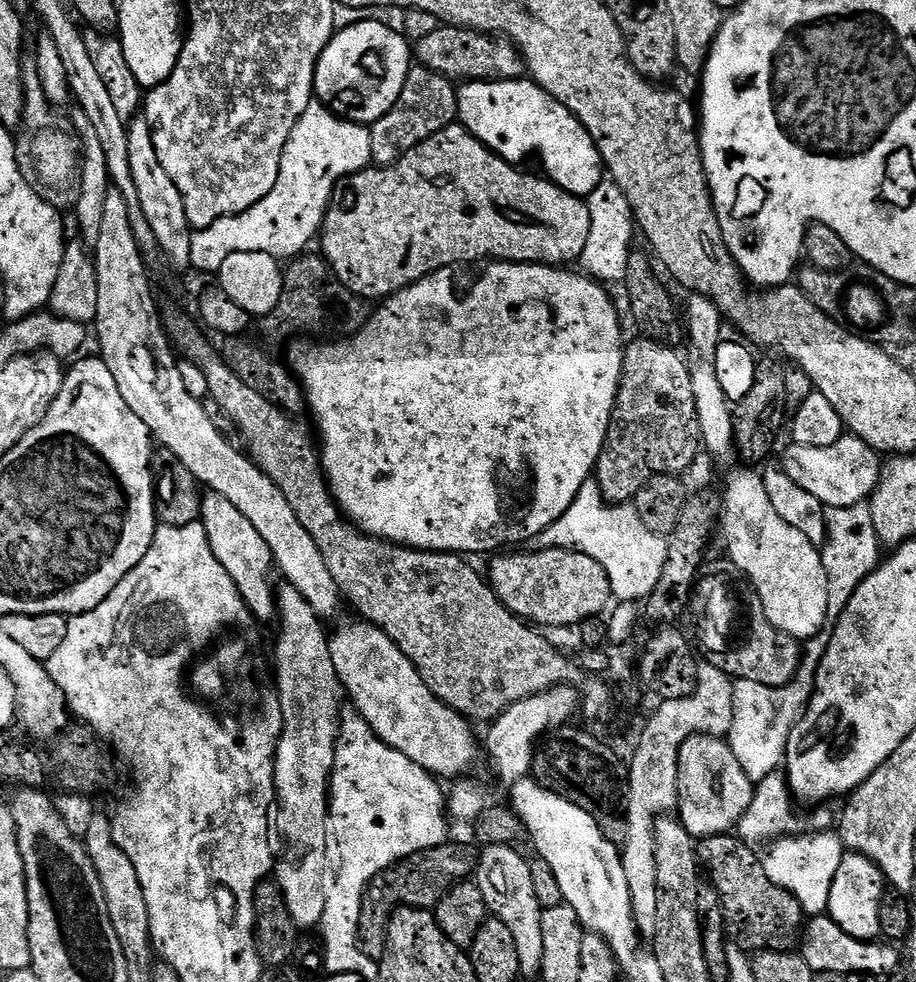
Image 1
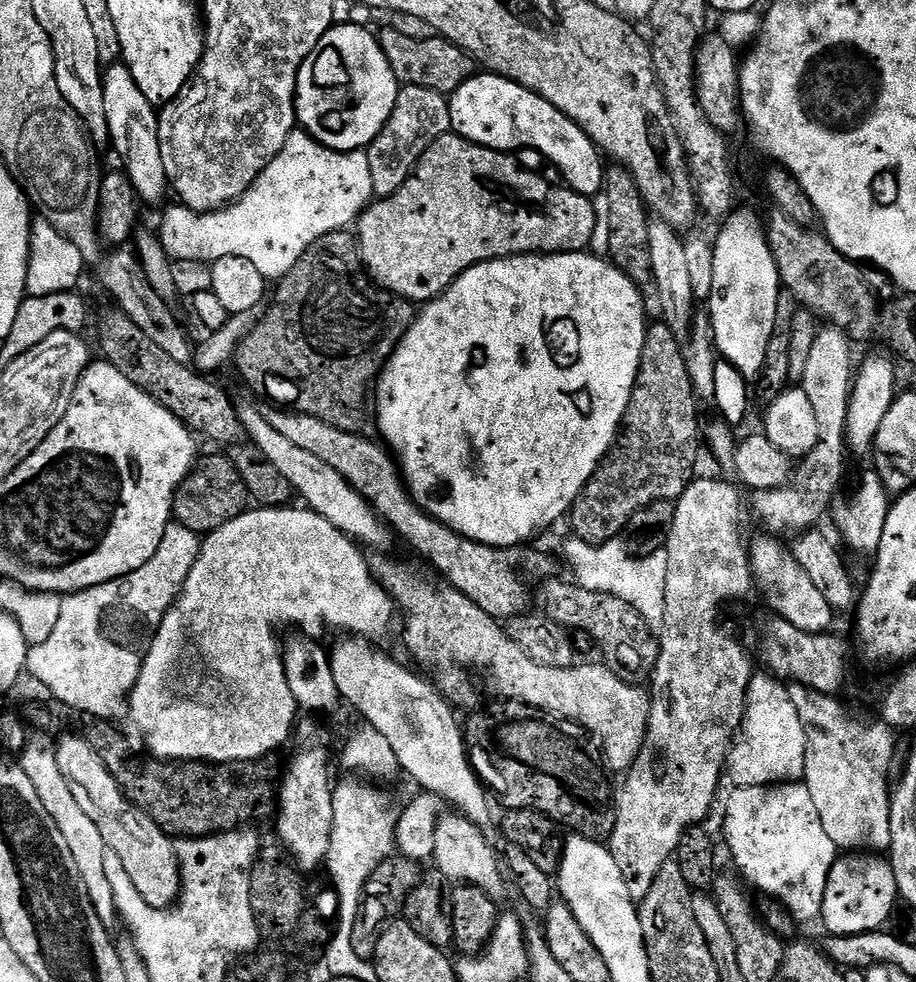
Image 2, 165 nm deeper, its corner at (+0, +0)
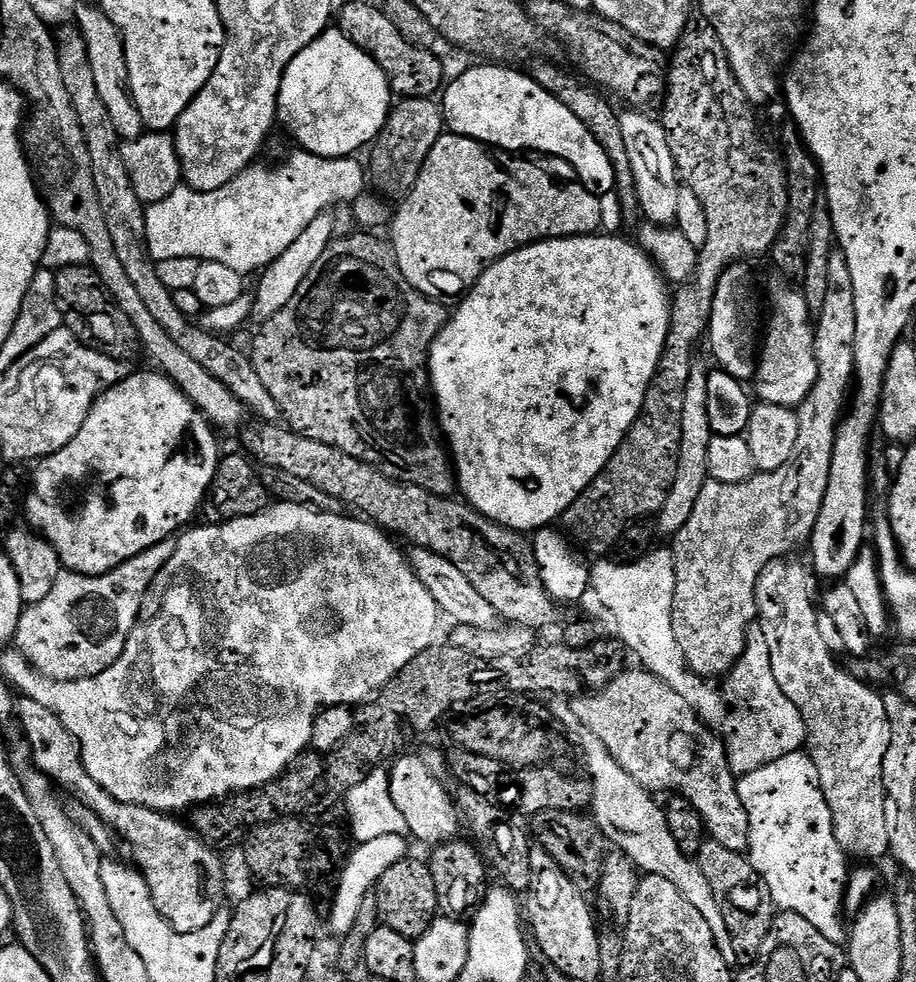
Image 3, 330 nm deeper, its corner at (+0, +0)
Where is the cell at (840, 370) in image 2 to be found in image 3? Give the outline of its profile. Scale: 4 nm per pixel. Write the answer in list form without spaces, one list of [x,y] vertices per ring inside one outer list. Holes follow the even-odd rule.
[[[836,250],[830,258],[830,291],[814,320],[816,381],[808,397],[795,409],[798,442],[794,442],[794,454],[790,454],[790,462],[778,470],[760,472],[746,482],[737,484],[709,479],[708,484],[702,486],[702,494],[698,494],[698,503],[690,513],[686,526],[682,526],[682,530],[678,530],[671,541],[670,551],[676,575],[672,607],[674,638],[678,638],[678,646],[686,658],[688,669],[697,676],[723,678],[732,671],[748,646],[748,629],[753,627],[757,619],[756,587],[762,570],[770,566],[770,562],[785,559],[799,544],[807,545],[811,541],[814,522],[818,522],[822,498],[826,498],[826,486],[830,482],[836,430],[846,408],[846,395],[854,384],[854,326],[858,326],[858,318],[854,314],[854,282],[850,282],[850,270],[843,252]]]

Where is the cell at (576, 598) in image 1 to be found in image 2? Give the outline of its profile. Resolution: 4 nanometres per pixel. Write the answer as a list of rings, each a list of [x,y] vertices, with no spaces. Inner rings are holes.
[[[291,410],[272,411],[276,412],[267,413],[268,421],[278,434],[294,442],[294,446],[302,446],[302,450],[314,454],[314,458],[322,458],[326,466],[334,466],[334,470],[338,470],[338,474],[342,474],[342,478],[346,478],[358,494],[372,503],[372,509],[384,519],[393,533],[399,539],[401,536],[426,563],[433,564],[448,579],[445,581],[470,598],[470,602],[482,606],[486,614],[495,616],[501,622],[529,611],[528,592],[524,589],[523,578],[516,573],[516,567],[521,564],[528,576],[548,578],[553,575],[550,557],[540,552],[528,552],[520,560],[516,548],[487,548],[484,544],[459,536],[450,530],[450,526],[434,519],[416,501],[408,491],[395,459],[375,439],[367,440],[360,432],[347,432],[338,426],[330,426],[330,422],[322,422],[322,418],[314,418],[310,414]]]

